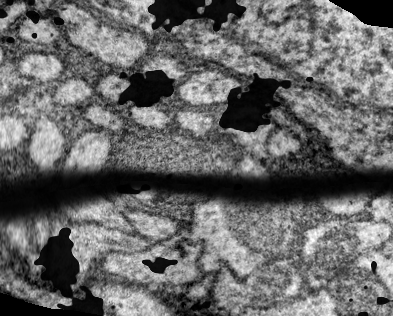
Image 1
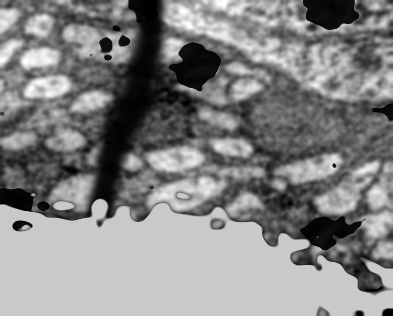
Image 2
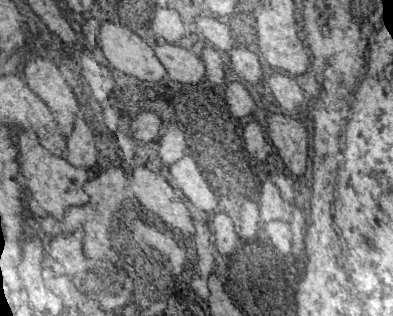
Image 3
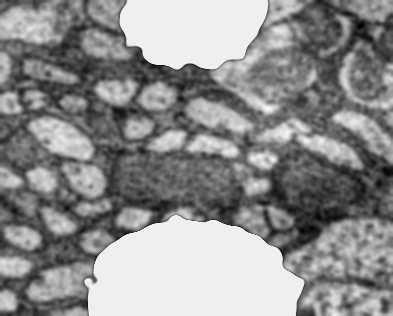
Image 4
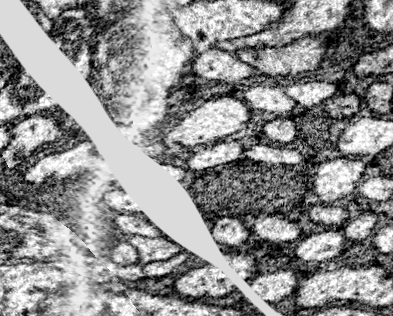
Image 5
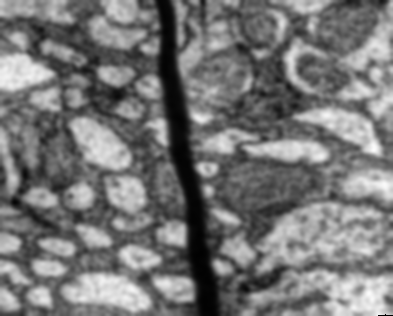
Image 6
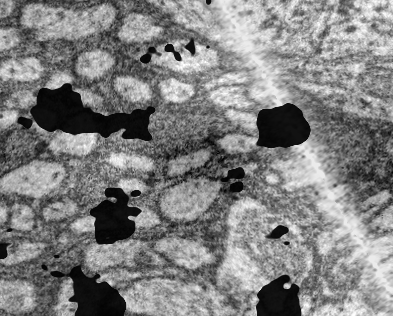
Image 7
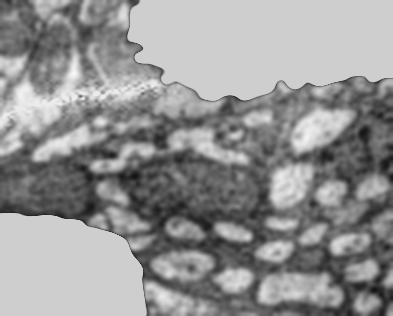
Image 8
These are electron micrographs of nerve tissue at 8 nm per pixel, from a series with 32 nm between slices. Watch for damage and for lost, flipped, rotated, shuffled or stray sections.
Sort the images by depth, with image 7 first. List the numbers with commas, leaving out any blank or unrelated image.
7, 5, 8, 2, 1, 3, 4, 6

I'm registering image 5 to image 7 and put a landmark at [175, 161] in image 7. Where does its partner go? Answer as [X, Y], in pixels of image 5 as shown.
[230, 156]

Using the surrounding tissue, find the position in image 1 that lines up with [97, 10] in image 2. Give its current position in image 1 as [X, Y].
[97, 0]

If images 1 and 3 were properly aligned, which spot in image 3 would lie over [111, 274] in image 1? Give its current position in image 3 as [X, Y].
[16, 142]

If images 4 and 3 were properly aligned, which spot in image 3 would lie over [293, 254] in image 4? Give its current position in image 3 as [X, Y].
[312, 244]

